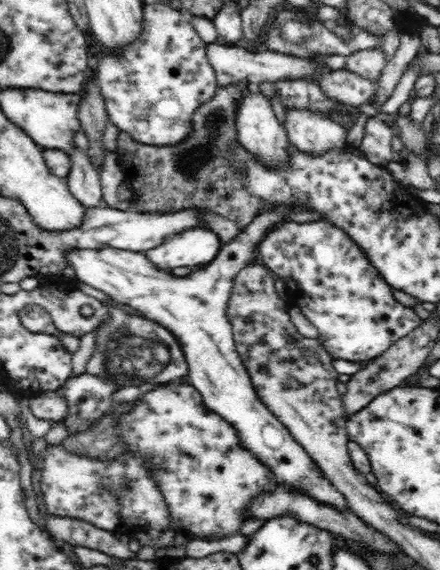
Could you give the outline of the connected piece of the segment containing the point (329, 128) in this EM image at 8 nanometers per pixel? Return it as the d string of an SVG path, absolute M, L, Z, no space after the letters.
M286 109L284 127L290 143L301 153L321 156L348 145L347 131L329 118L306 109Z

